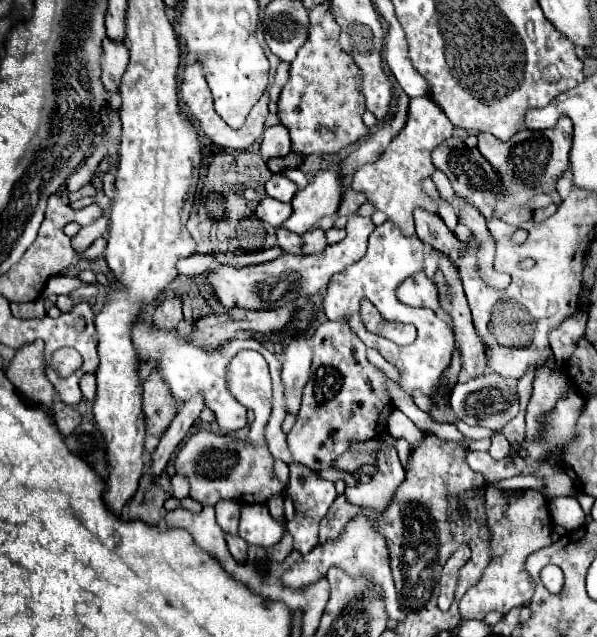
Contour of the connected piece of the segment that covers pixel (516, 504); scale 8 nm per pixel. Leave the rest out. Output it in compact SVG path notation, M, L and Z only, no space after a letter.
M496 486L486 488L486 522L490 530L490 564L486 566L478 584L468 588L468 592L460 598L460 616L462 620L482 620L490 610L508 614L512 608L528 606L532 598L532 580L528 580L528 572L524 568L524 560L528 554L546 548L552 544L552 516L548 508L548 500L538 490L526 490L522 498L506 498L508 490L500 490Z

